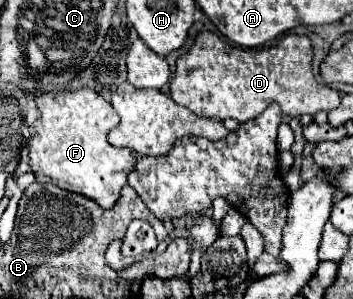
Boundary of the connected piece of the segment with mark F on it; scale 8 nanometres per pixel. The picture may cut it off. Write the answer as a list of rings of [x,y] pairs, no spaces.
[[[64,90],[54,94],[42,94],[40,98],[36,98],[36,104],[40,110],[40,120],[36,122],[38,136],[28,143],[30,170],[36,176],[36,182],[52,182],[62,190],[70,190],[94,200],[104,210],[111,209],[119,200],[122,188],[128,184],[128,174],[134,170],[138,160],[132,150],[114,148],[106,138],[108,132],[120,122],[120,116],[112,108],[112,104],[94,90]]]

